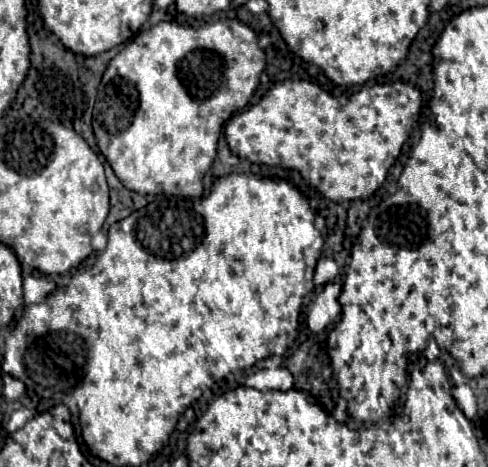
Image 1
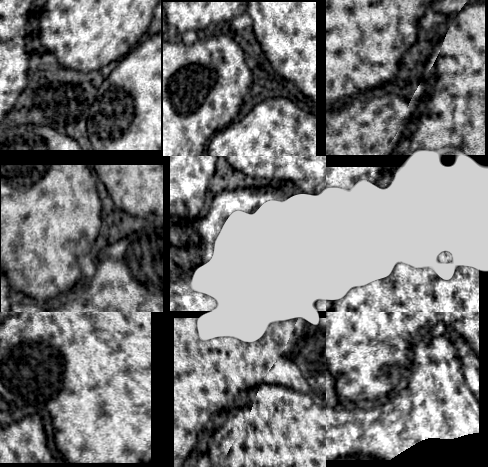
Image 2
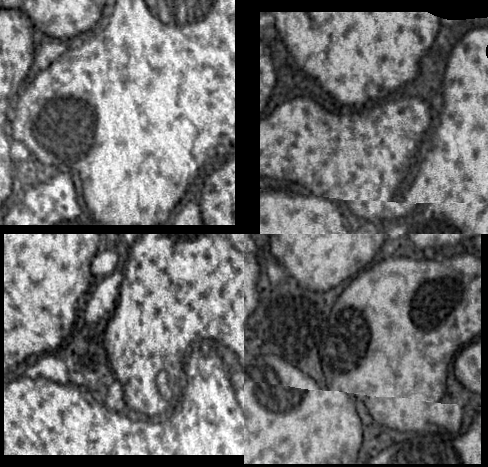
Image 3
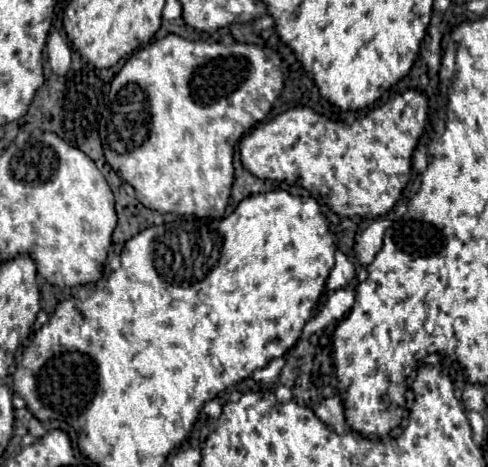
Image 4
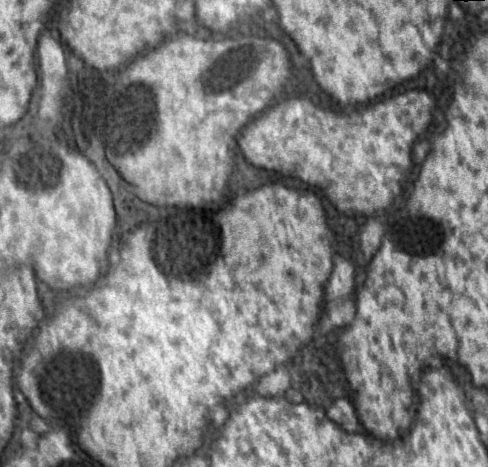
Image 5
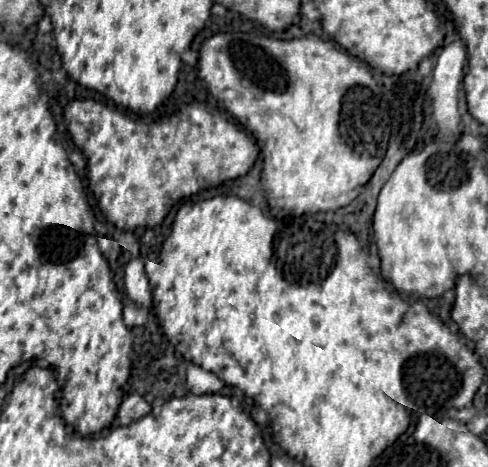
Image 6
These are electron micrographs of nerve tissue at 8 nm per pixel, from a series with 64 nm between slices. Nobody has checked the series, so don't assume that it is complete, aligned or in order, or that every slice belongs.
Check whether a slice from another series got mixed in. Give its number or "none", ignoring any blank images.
none

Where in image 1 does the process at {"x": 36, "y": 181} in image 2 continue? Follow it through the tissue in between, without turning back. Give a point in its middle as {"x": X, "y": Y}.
{"x": 42, "y": 190}

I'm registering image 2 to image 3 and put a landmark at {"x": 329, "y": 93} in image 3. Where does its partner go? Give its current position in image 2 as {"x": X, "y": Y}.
{"x": 304, "y": 97}

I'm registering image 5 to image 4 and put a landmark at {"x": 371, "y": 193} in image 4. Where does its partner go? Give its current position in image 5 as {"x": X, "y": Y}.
{"x": 368, "y": 184}

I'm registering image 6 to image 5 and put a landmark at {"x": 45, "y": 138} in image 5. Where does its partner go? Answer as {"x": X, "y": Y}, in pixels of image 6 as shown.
{"x": 446, "y": 135}

